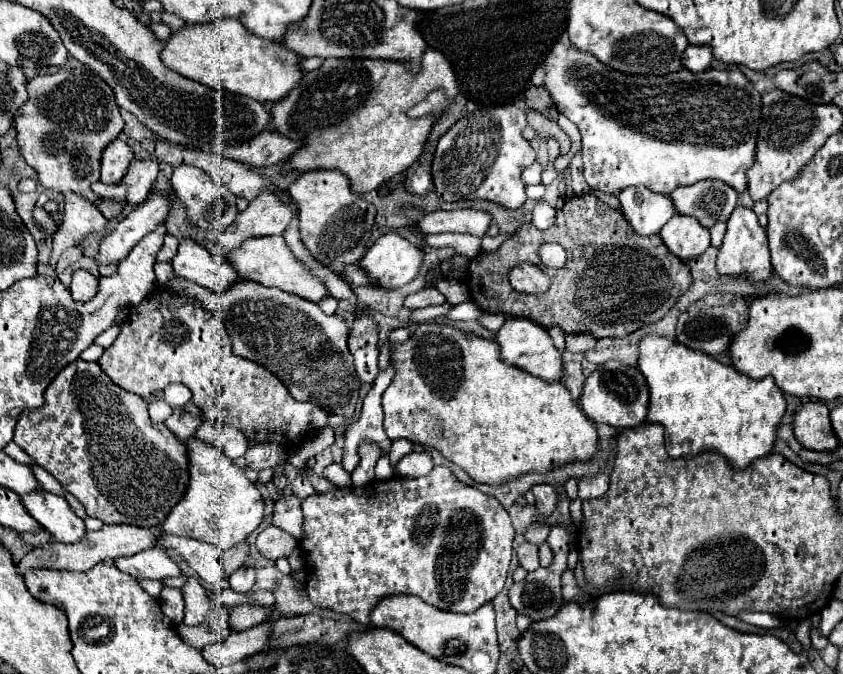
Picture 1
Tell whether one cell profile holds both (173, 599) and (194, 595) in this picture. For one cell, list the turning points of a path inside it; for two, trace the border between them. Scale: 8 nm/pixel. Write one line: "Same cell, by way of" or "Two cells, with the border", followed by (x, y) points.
Two cells, with the border (181, 589), (182, 593), (184, 594), (185, 601), (184, 618), (181, 624)

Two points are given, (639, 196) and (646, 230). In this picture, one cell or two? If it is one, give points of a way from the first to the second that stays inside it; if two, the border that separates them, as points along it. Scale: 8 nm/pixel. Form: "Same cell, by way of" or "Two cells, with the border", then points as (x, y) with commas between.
Same cell, by way of (648, 200)

